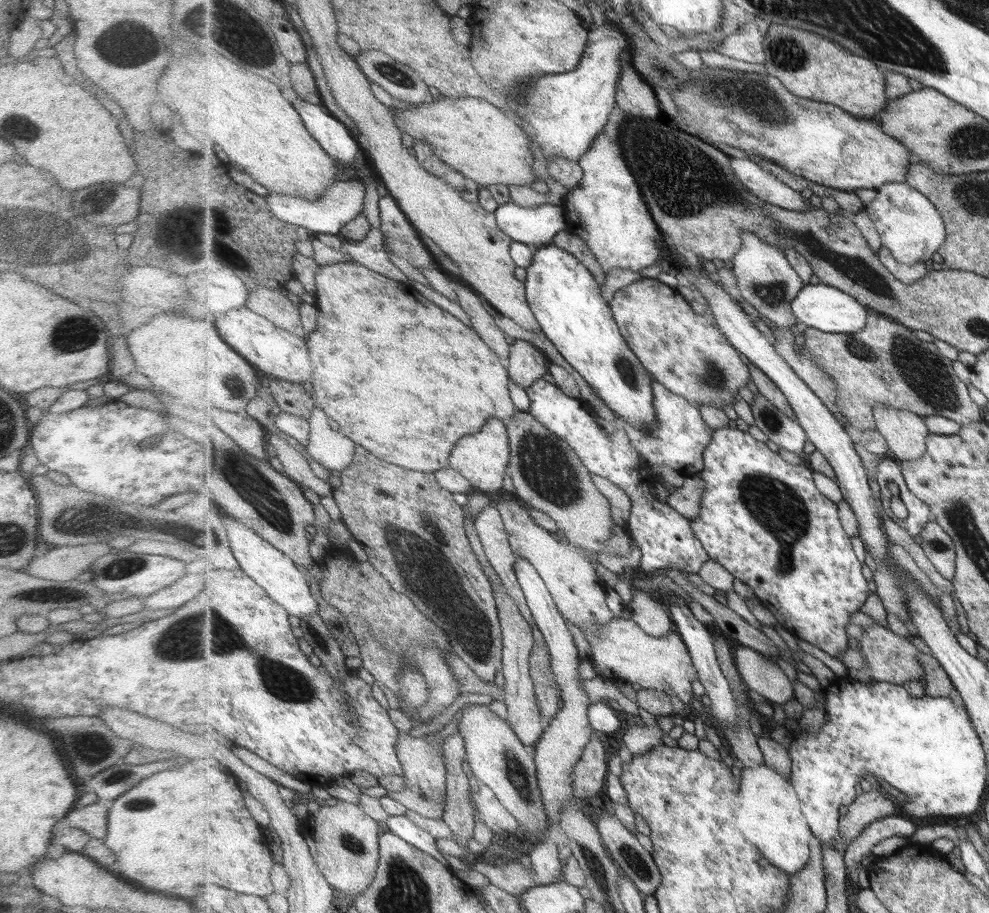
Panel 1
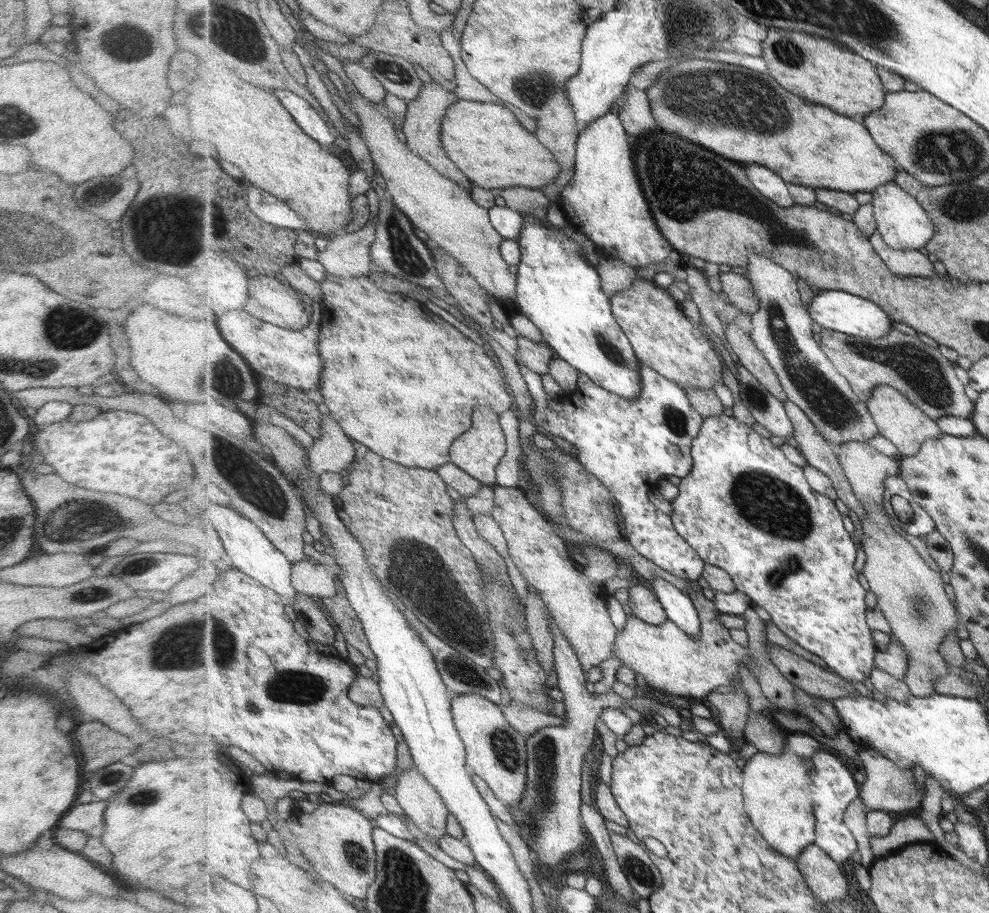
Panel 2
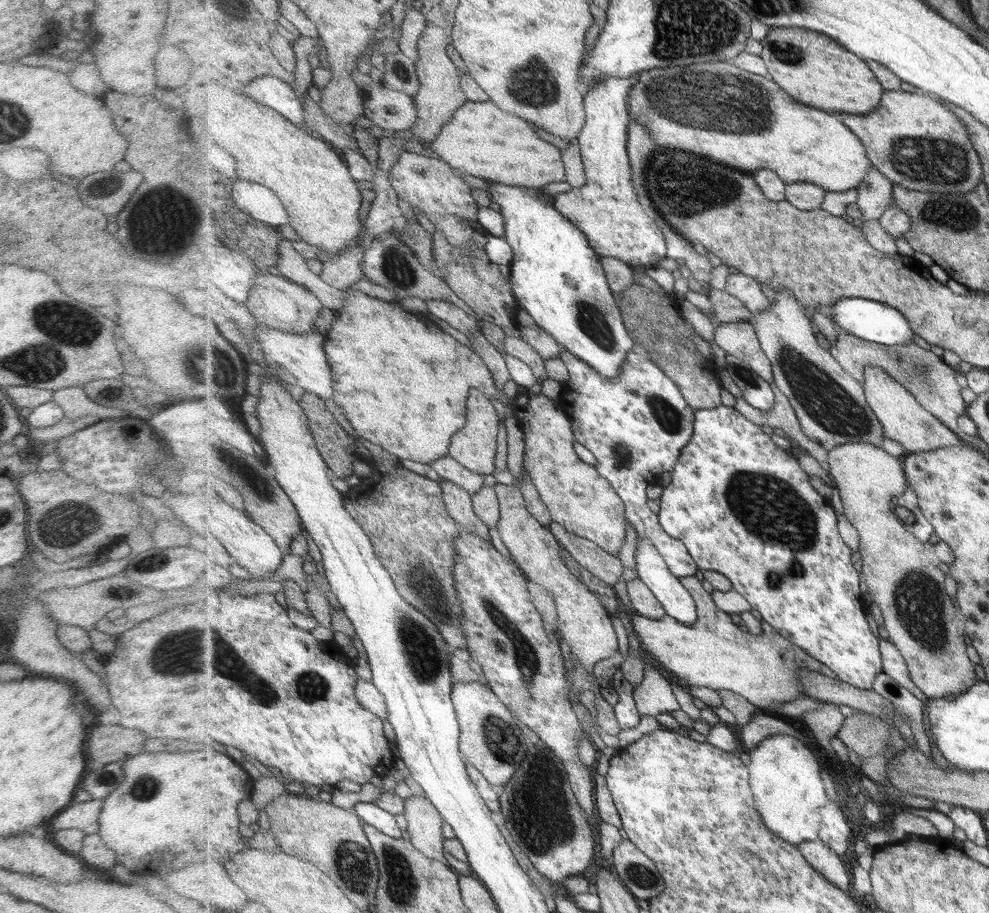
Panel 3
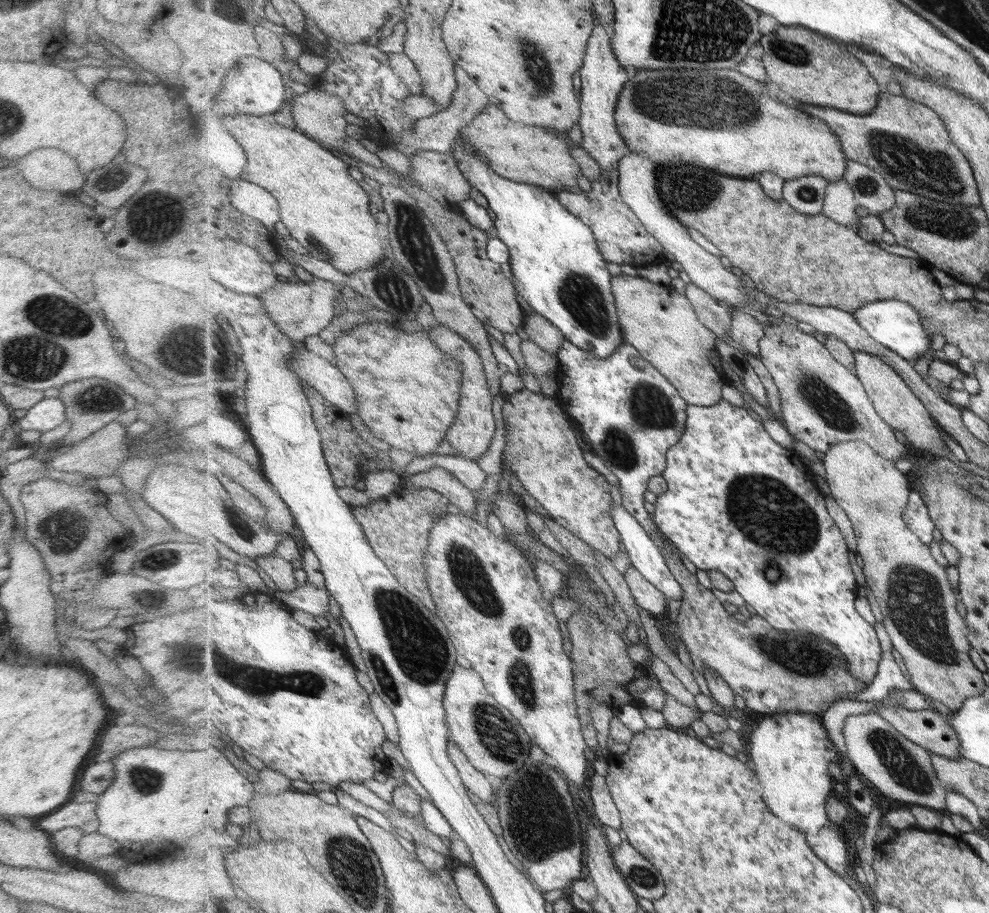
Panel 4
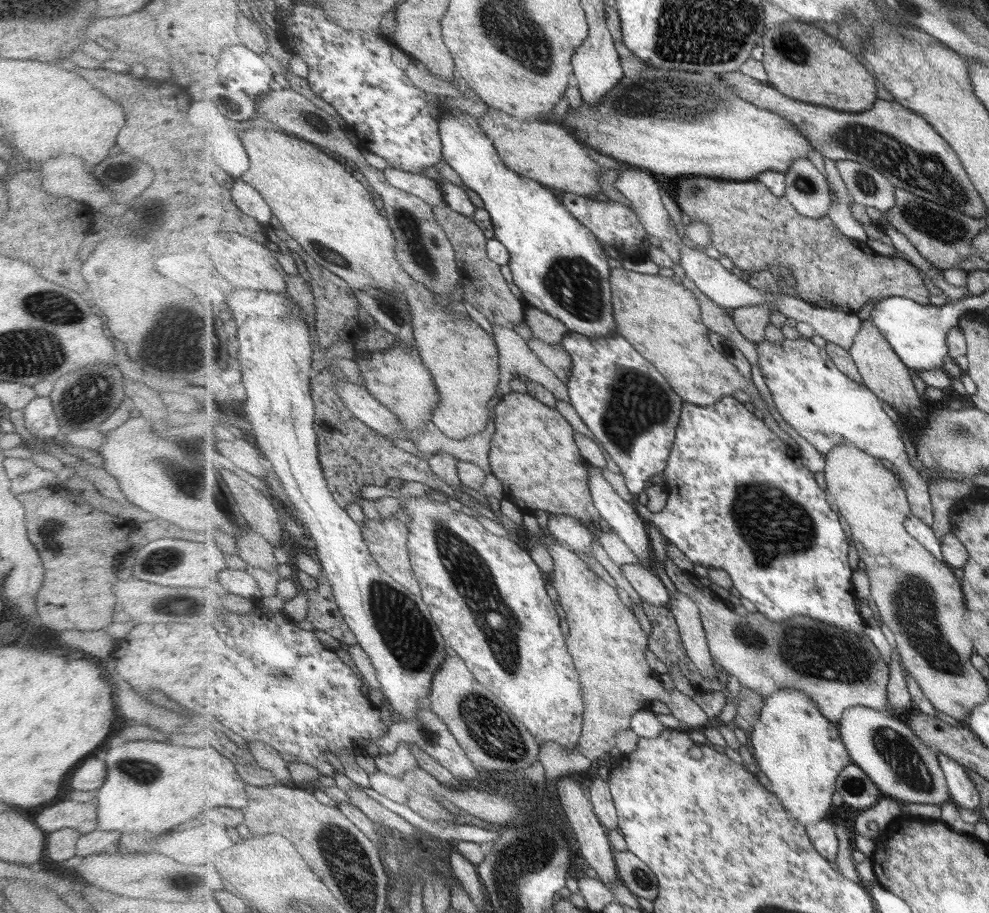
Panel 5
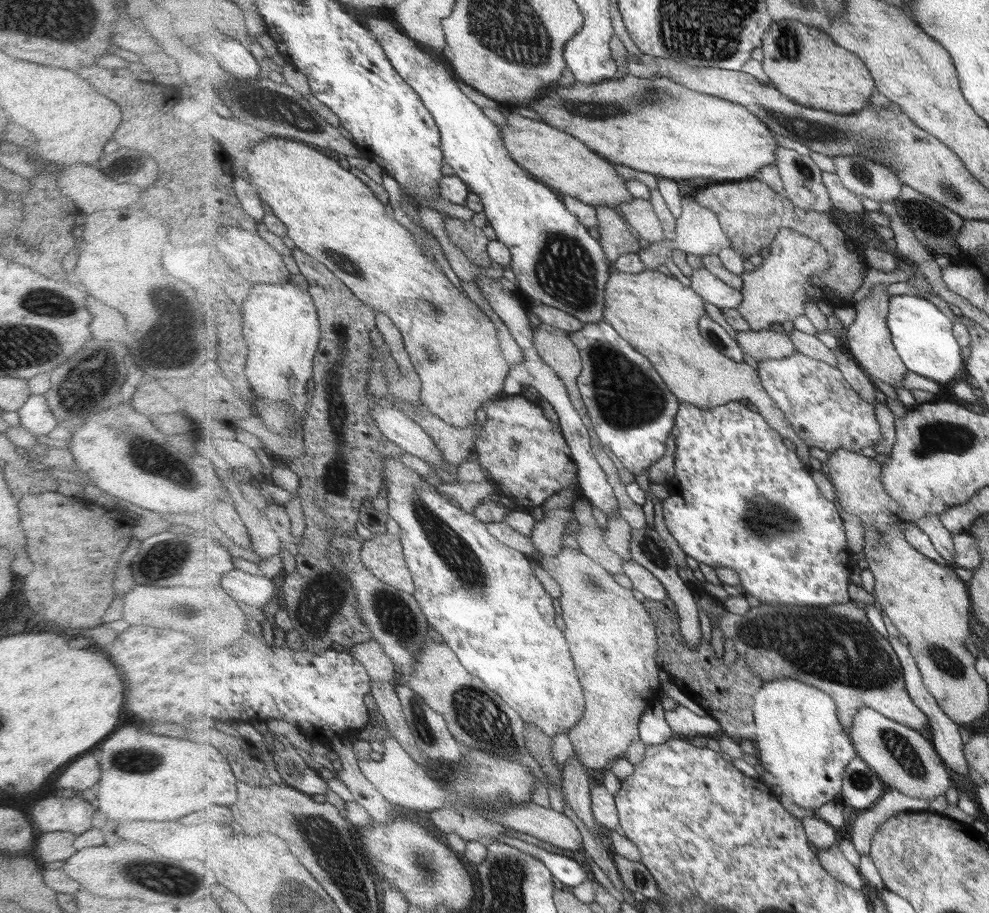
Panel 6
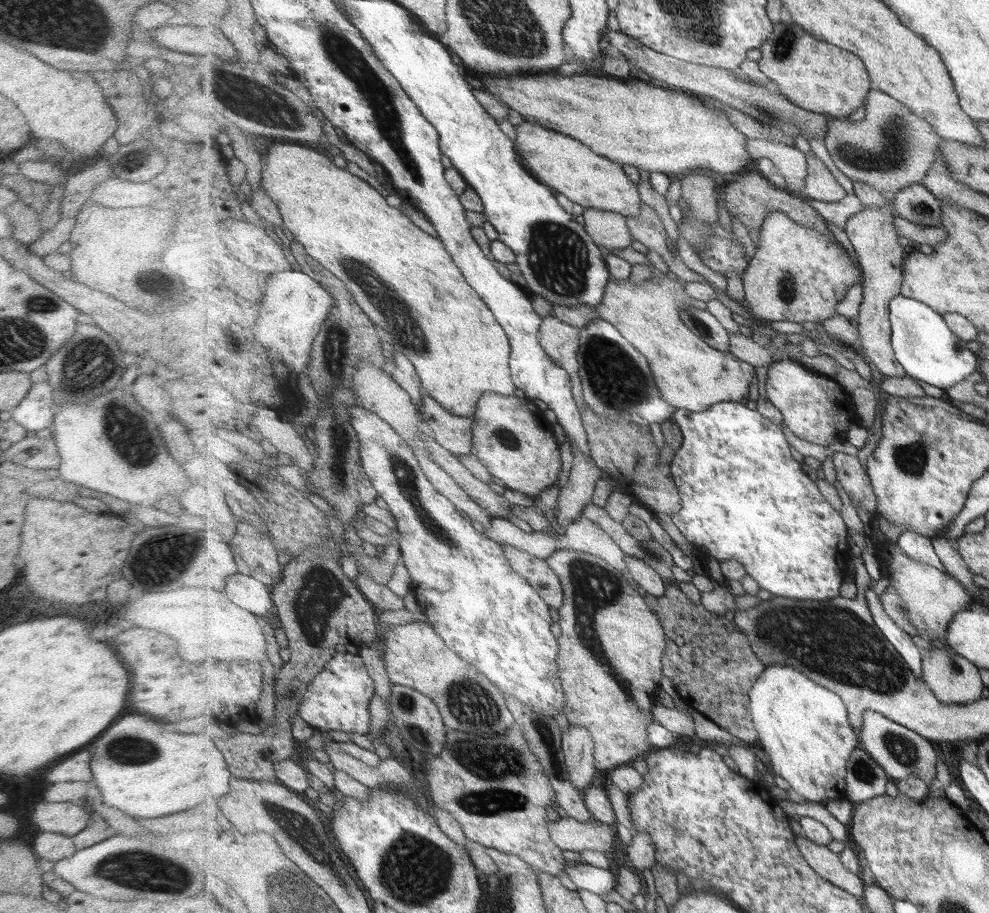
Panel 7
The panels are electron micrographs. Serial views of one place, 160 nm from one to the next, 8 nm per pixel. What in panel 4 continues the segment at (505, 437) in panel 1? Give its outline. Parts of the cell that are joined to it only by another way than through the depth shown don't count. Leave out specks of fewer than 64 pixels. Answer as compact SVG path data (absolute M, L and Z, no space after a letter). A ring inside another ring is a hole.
M438 324L428 329L428 331L431 341L439 349L447 356L456 358L462 364L461 406L459 406L457 420L449 427L446 438L458 450L458 454L475 461L489 450L491 440L493 440L493 436L495 437L495 418L493 418L494 394L489 386L483 357L465 338L462 338L457 332L453 332L453 330L449 330L447 326Z

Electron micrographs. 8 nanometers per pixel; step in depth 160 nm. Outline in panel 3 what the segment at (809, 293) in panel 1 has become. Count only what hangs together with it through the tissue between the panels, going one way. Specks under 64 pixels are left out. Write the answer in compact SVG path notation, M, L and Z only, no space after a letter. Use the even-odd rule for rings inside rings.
M843 298L835 307L829 308L828 311L836 327L865 341L891 347L909 345L909 343L913 343L913 338L915 338L913 328L909 326L910 322L905 315L901 314L897 308L875 302L874 299Z

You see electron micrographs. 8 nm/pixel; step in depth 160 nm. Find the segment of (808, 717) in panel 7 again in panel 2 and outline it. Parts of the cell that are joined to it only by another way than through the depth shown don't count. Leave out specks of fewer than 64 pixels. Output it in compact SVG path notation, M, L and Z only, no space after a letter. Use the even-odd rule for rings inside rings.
M795 732L787 738L783 754L773 756L758 752L744 765L743 793L747 794L747 810L751 810L751 820L775 850L789 858L798 856L815 842L817 818L814 814L814 798L810 791L807 766L804 760L810 760L821 750L821 743L805 732Z

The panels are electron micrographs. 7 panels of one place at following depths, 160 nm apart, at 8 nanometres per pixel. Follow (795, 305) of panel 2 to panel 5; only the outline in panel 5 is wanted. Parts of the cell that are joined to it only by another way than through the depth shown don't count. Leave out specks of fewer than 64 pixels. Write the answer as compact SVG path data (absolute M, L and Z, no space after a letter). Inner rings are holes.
M807 338L797 340L785 340L781 344L773 345L768 341L758 344L759 368L763 374L768 390L772 395L773 402L779 414L801 435L806 438L815 448L818 448L823 454L827 454L836 446L844 444L854 444L863 452L874 456L875 458L885 458L897 468L897 475L904 484L907 496L912 508L912 514L921 519L922 522L933 528L935 524L935 512L929 496L929 488L924 478L915 468L909 464L907 456L907 446L901 438L901 432L897 428L895 421L891 420L883 404L876 394L869 390L865 384L859 384L851 380L834 362L831 360L826 348L819 348Z

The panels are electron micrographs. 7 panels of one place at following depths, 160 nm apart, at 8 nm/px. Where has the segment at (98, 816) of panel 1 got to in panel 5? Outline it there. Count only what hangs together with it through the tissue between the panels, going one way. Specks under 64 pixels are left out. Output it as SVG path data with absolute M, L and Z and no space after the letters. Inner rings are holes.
M75 795L71 800L60 798L41 808L43 810L33 818L33 822L45 834L60 828L74 828L82 835L98 828L93 800L82 801Z

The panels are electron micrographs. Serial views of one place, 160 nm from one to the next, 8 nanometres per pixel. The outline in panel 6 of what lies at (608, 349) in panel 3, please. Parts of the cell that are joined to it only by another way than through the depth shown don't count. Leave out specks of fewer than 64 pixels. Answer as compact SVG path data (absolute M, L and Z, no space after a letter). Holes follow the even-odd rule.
M391 5L383 12L380 12L380 14L377 14L377 16L367 18L365 20L365 24L376 36L376 40L379 41L379 44L383 47L383 50L387 53L387 58L389 58L393 63L393 66L398 70L398 73L401 75L403 80L407 82L407 85L415 89L415 92L417 92L417 94L419 94L419 96L423 99L424 105L434 116L438 127L442 131L442 149L444 152L444 157L446 158L445 162L447 162L453 168L455 175L462 178L467 183L471 193L475 193L477 196L481 197L484 204L484 212L486 213L492 228L495 230L497 238L511 249L511 266L512 270L514 271L514 275L518 279L519 292L525 296L528 296L532 303L553 306L554 308L557 308L557 310L567 312L567 314L571 314L575 316L575 318L580 318L585 324L603 321L605 310L607 308L606 286L607 282L610 281L612 265L597 235L591 229L588 229L582 222L579 222L579 219L575 216L575 214L571 214L571 211L566 207L566 203L564 203L563 199L561 200L561 198L559 198L559 196L557 196L557 194L551 190L551 187L548 187L546 183L542 183L538 179L535 179L522 166L519 166L519 163L507 150L504 136L501 134L501 128L497 126L497 124L495 124L491 118L487 118L481 107L471 97L468 97L464 90L459 87L459 82L461 82L461 80L458 78L457 74L454 74L449 62L446 60L446 57L440 57L439 55L432 53L431 50L427 50L427 48L419 44L414 38L411 38L409 34L404 33L403 30L399 28L397 20L394 20Z

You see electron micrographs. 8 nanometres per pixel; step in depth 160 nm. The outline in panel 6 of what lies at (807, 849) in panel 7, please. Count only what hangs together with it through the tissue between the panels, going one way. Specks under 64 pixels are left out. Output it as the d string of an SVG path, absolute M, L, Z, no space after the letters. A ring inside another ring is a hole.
M837 843L827 850L818 849L816 854L822 862L822 866L829 871L831 876L847 884L847 886L855 888L855 890L863 890L865 880L863 880L862 870L859 867L855 868L843 856L843 852L841 852Z

